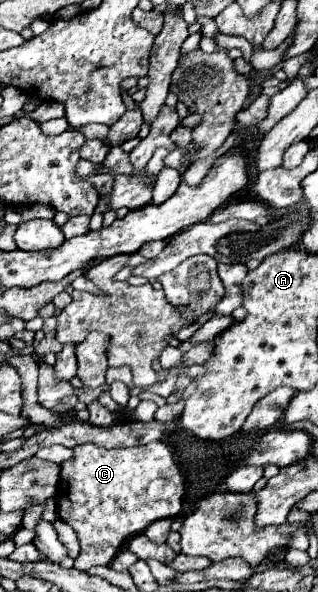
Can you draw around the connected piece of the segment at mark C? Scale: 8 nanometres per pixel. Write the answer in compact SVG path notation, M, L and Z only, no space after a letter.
M154 441L128 449L102 449L92 443L82 443L72 447L72 451L74 457L60 465L56 501L58 516L78 533L80 552L74 560L74 568L87 571L94 566L110 565L124 539L142 533L150 523L158 519L176 517L180 513L184 497L184 477L174 461L174 451L170 445Z

